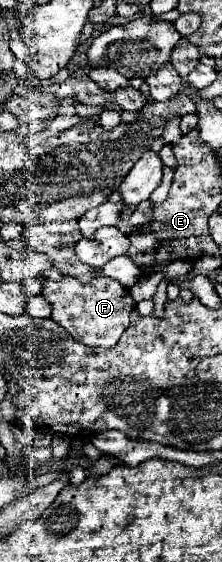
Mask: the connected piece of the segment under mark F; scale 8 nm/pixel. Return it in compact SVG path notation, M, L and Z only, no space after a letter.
M99 275L89 283L81 283L73 277L61 277L59 281L47 279L41 293L53 307L51 319L83 345L113 347L129 327L129 315L135 307L131 293L119 281L105 275Z

